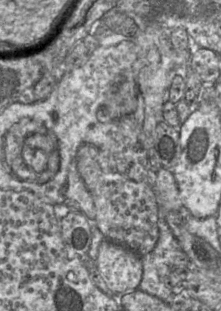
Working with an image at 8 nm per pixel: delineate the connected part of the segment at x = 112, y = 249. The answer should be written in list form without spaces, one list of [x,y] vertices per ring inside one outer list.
[[[104,239],[99,247],[95,264],[113,294],[138,289],[143,266],[141,258],[129,249]]]

